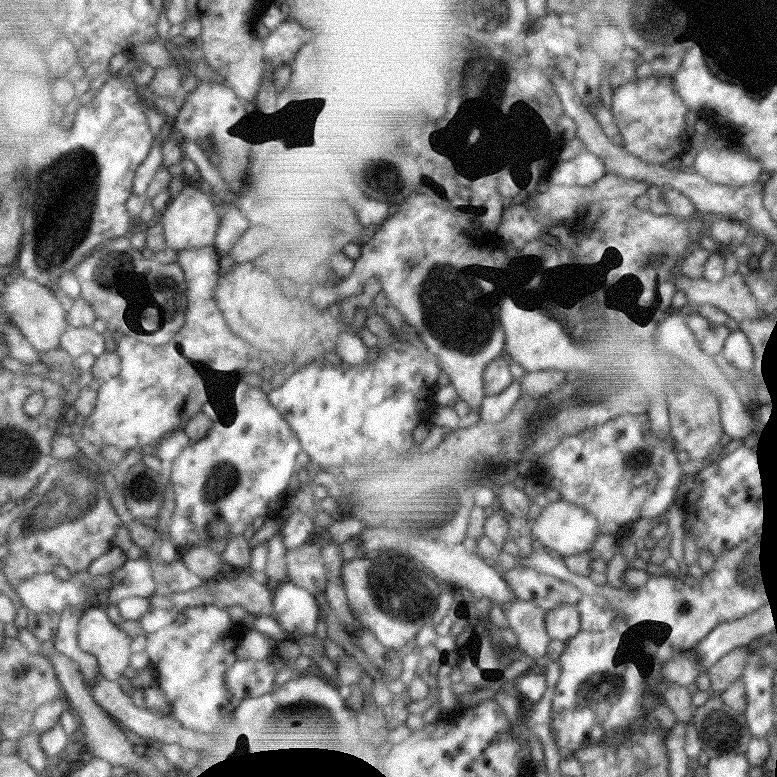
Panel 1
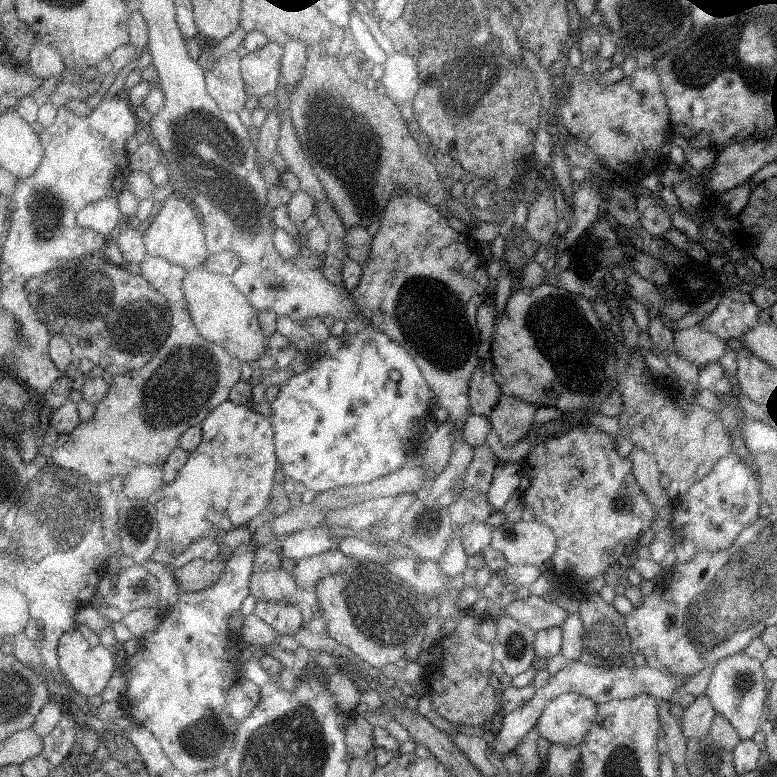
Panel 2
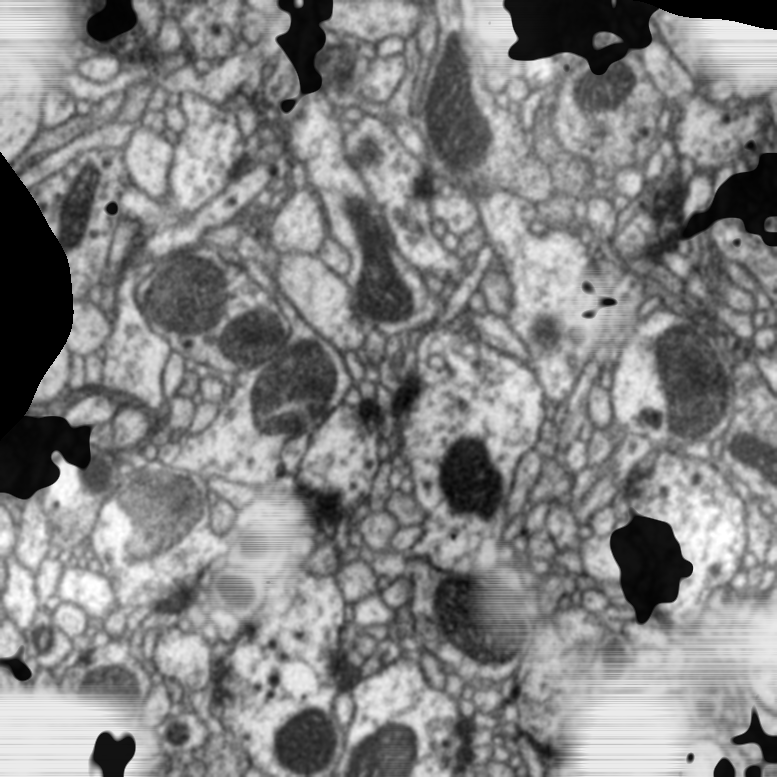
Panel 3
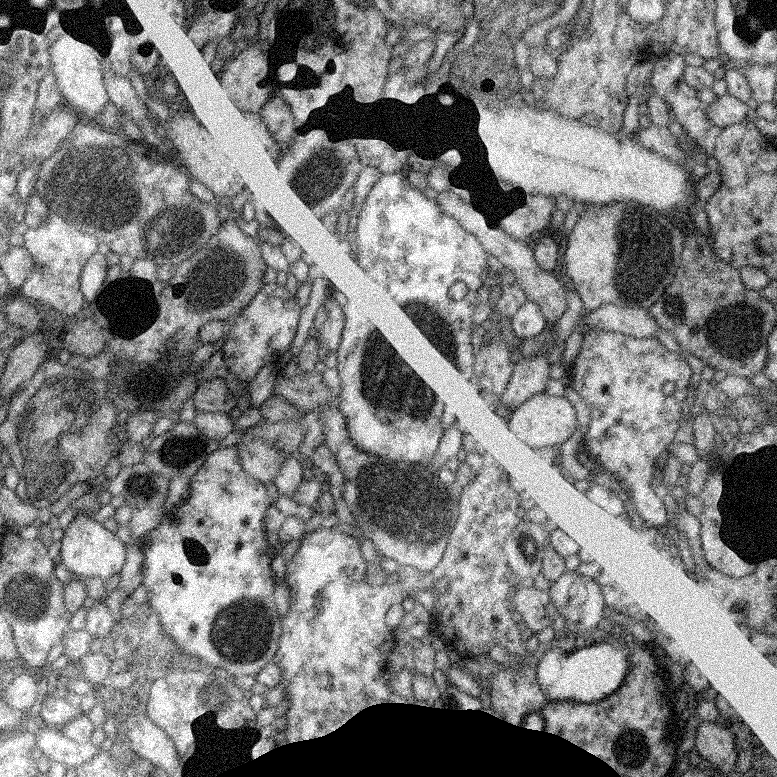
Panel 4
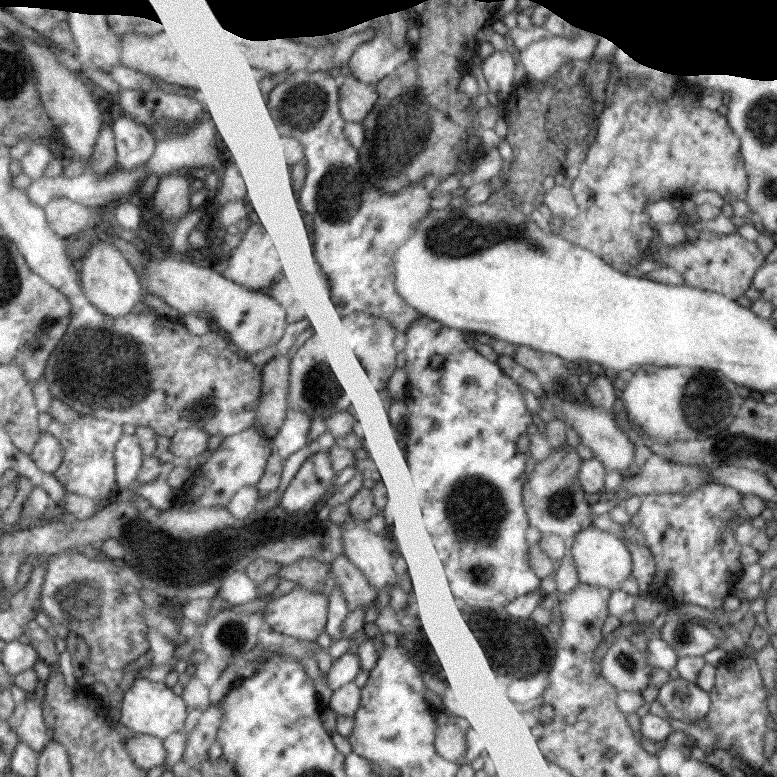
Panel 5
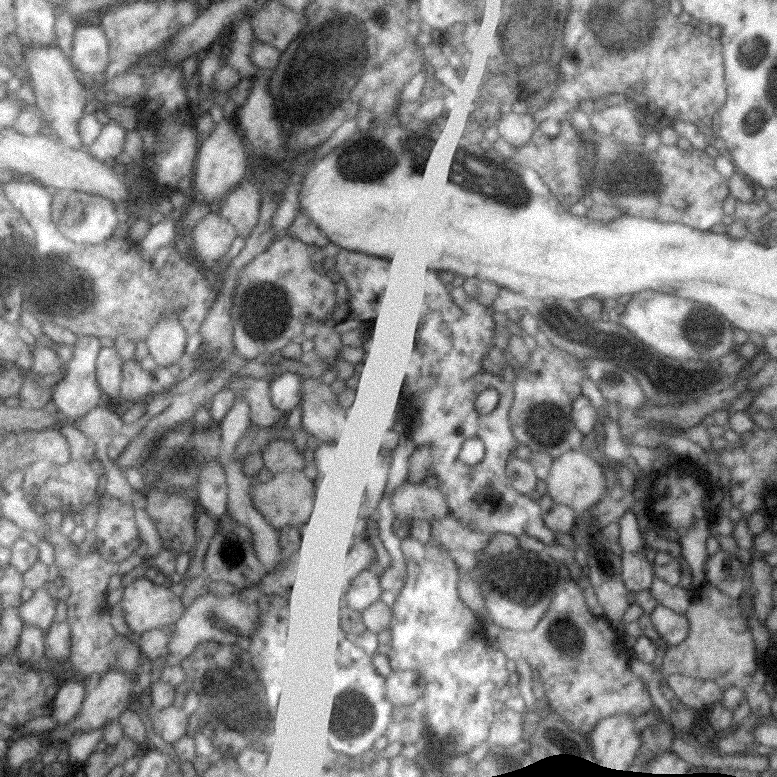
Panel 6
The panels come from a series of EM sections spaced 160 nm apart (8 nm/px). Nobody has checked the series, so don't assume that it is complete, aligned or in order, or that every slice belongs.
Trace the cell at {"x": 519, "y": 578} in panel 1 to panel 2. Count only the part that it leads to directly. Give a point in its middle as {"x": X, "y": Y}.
{"x": 533, "y": 612}

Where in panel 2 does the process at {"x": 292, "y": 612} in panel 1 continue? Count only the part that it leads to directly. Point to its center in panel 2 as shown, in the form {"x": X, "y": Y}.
{"x": 284, "y": 618}

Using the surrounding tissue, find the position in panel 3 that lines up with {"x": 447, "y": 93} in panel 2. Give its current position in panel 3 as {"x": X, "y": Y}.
{"x": 568, "y": 112}

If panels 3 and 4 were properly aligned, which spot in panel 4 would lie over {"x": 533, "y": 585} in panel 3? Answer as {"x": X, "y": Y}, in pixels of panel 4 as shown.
{"x": 453, "y": 471}

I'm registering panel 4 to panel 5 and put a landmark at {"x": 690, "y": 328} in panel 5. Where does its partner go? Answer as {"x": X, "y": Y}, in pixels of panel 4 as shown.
{"x": 651, "y": 182}

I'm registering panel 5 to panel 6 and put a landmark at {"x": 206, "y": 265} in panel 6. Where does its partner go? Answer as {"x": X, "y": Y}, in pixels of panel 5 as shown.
{"x": 254, "y": 349}

